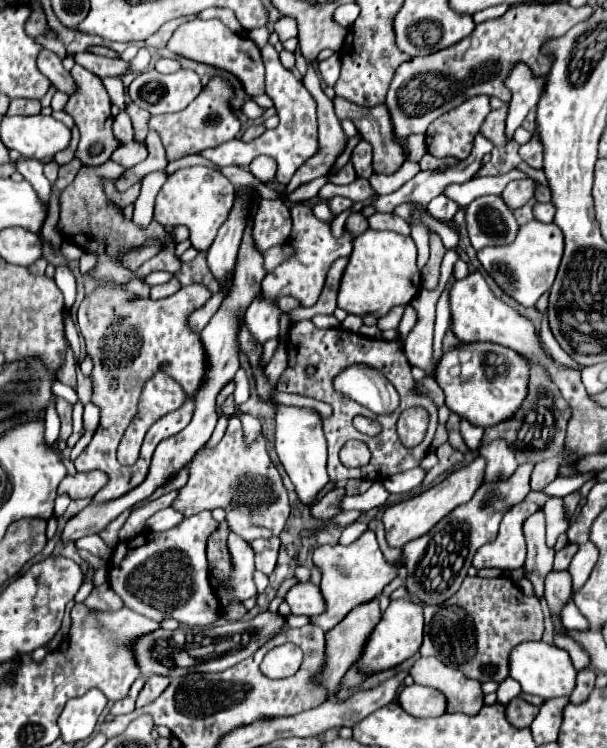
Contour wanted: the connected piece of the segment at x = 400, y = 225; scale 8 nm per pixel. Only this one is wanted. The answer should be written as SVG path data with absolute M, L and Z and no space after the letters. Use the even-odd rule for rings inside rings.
M374 213L368 217L368 223L372 229L388 229L400 235L410 235L410 225L394 213Z

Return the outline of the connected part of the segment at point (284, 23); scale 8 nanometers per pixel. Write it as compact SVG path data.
M290 17L280 19L278 25L276 25L276 33L280 35L280 41L286 41L286 39L290 39L290 37L296 37L296 33L298 33L296 21L290 19Z

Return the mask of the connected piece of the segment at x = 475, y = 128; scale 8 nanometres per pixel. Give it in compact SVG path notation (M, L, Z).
M476 95L476 99L466 99L458 109L440 115L426 133L428 153L466 159L474 147L474 135L478 135L488 113L490 97Z

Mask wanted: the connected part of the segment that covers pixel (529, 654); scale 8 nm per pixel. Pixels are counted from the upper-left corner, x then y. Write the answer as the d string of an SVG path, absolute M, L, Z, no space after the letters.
M544 641L520 643L510 653L510 677L514 677L522 685L524 693L538 695L542 699L570 695L574 691L576 675L578 675L578 671L570 663L570 655L566 655L566 651L562 651L554 645L546 645Z

